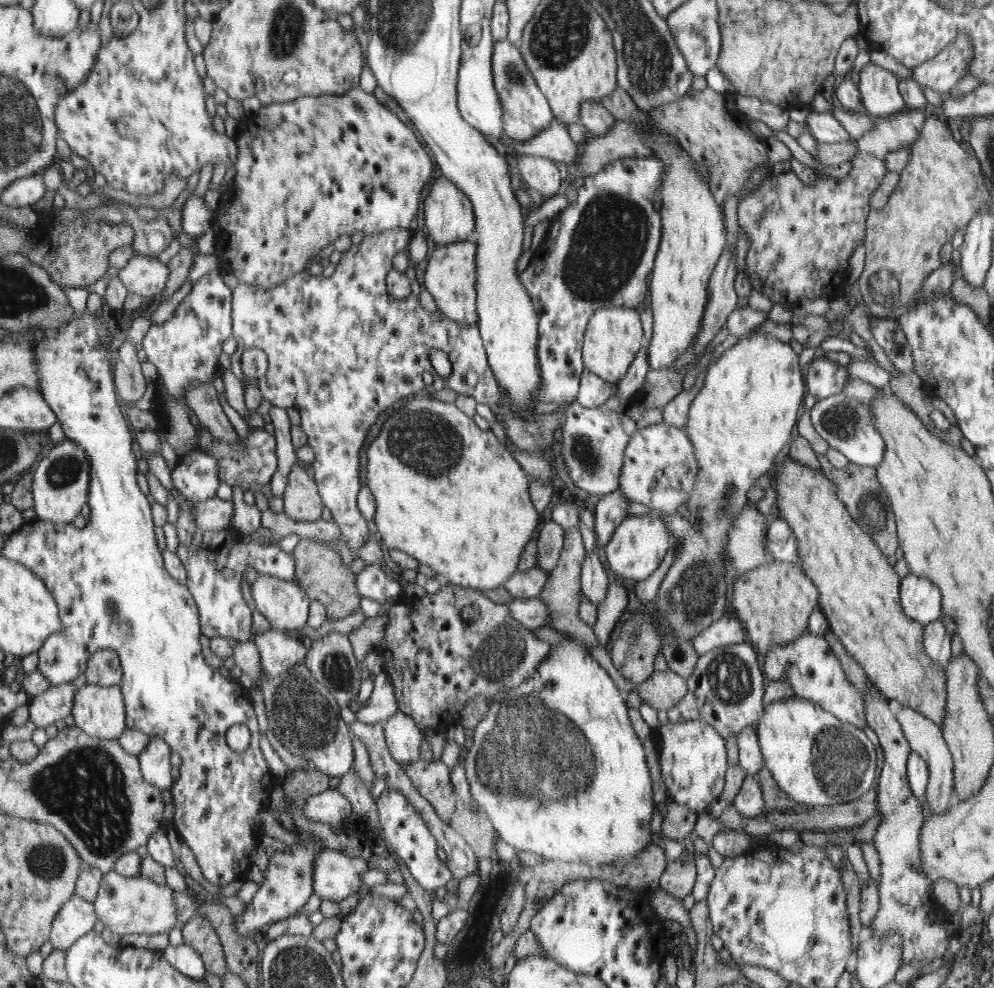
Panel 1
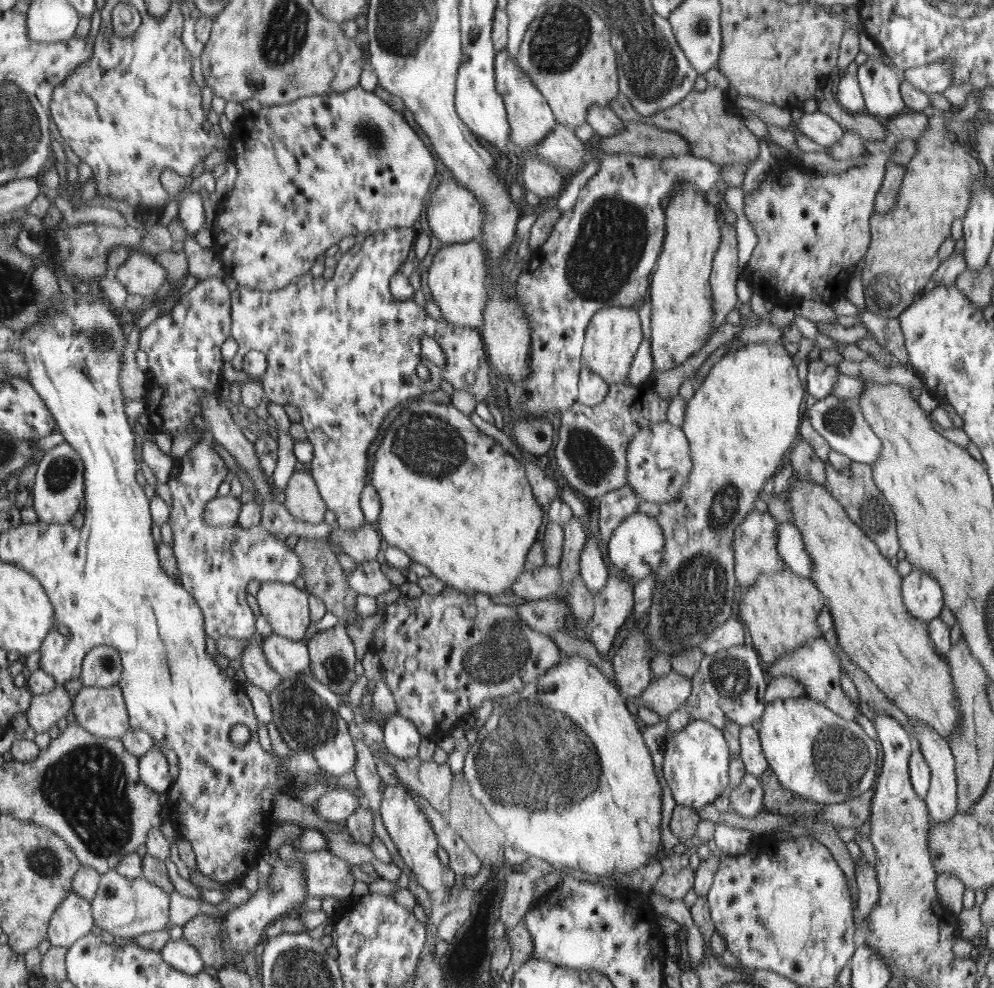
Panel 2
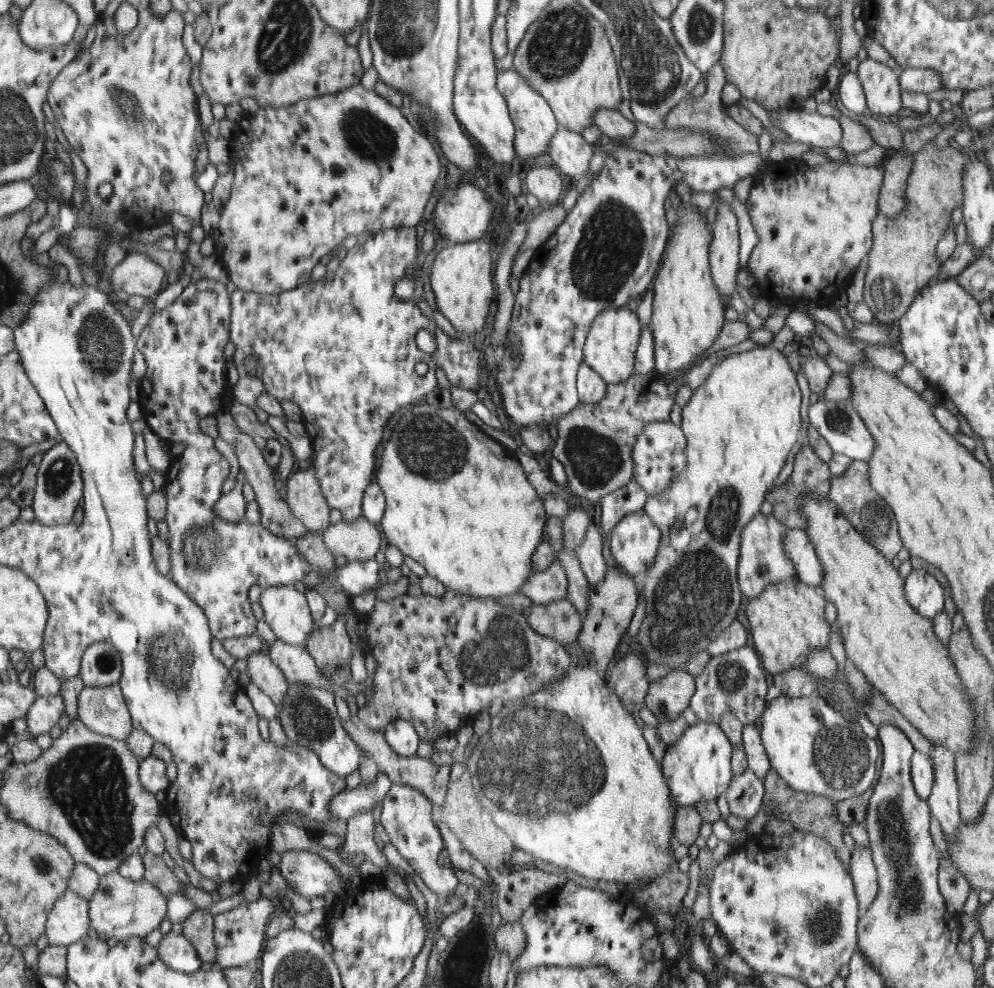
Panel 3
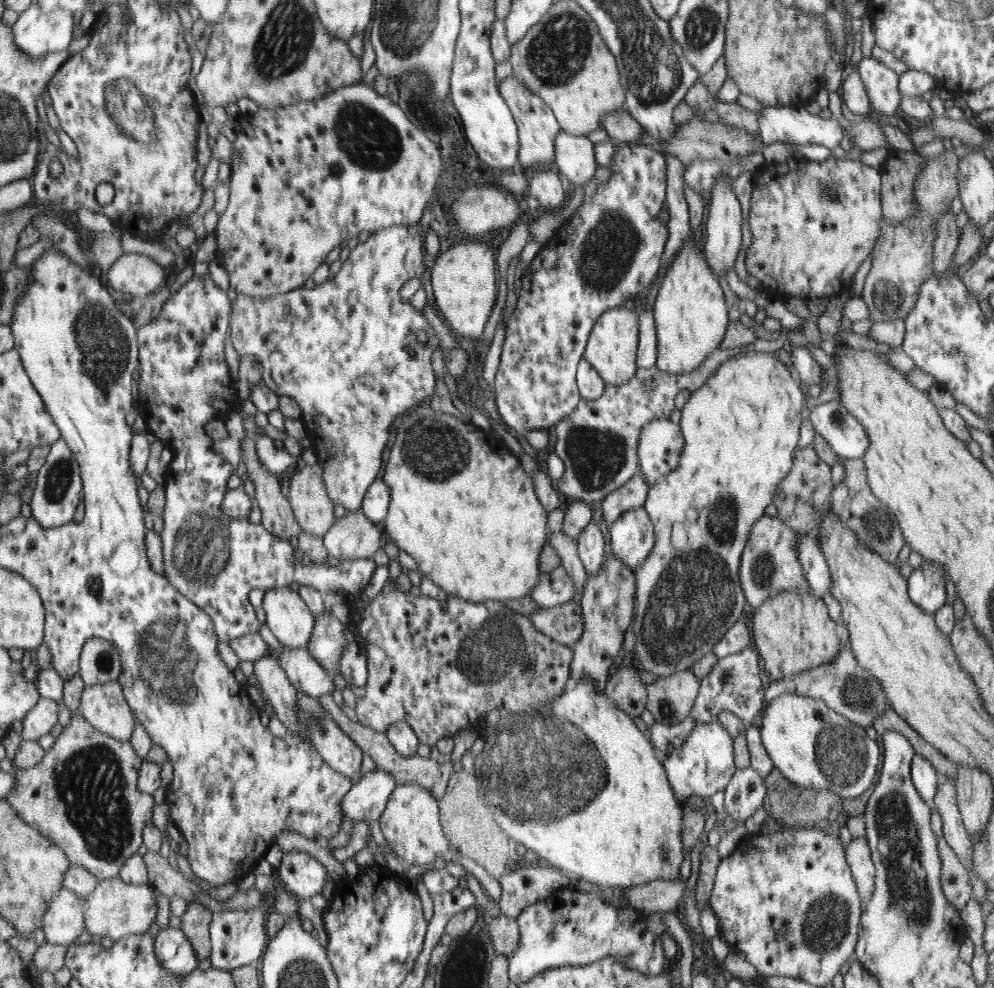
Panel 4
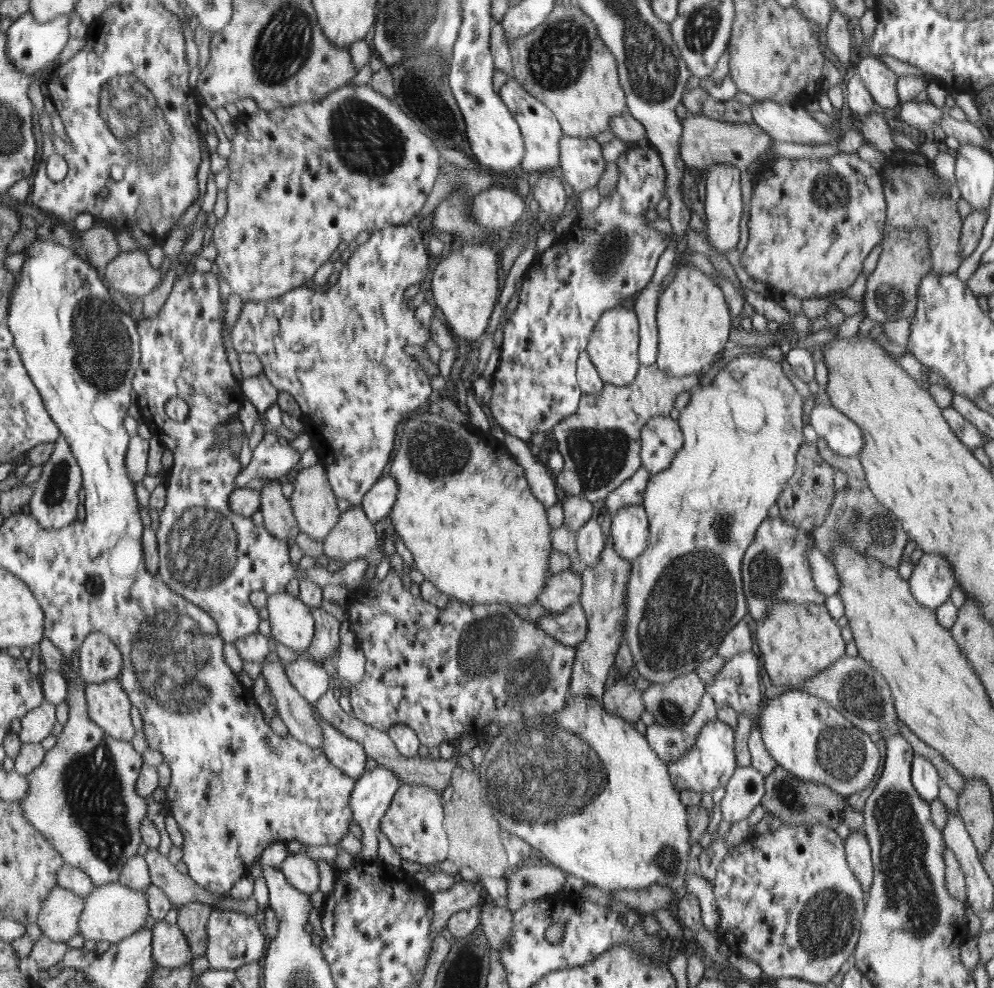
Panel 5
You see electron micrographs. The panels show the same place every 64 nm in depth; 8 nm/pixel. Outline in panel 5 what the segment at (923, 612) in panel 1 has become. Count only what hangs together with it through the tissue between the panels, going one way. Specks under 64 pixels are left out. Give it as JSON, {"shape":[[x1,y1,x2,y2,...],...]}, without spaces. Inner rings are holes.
{"shape":[[926,553,914,563,914,570,908,581,916,602,932,611,949,600,951,590,957,583,944,556]]}

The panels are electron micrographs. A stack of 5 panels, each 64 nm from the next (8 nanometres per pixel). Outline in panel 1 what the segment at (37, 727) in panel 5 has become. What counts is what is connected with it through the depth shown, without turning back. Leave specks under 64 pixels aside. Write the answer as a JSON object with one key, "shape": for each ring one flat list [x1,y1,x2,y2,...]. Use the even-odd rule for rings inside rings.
{"shape":[[81,675,67,683,51,685,48,690,30,698,29,719,36,727,45,729,56,720,70,716,75,692,83,683,84,676]]}

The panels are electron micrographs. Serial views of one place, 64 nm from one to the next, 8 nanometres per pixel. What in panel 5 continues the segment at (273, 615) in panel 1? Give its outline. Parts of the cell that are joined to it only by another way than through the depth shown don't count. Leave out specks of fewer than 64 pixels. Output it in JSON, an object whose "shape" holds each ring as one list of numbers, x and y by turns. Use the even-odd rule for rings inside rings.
{"shape":[[286,591,268,596,272,637,292,650,306,650,315,640,315,620,310,608]]}

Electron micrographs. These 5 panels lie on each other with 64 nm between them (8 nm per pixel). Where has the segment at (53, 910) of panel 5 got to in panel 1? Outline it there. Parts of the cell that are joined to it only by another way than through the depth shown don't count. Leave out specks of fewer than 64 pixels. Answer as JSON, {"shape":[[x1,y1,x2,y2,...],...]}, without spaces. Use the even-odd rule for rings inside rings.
{"shape":[[74,894,62,905,52,920,49,941,54,949,67,951,94,928,97,912,92,903]]}

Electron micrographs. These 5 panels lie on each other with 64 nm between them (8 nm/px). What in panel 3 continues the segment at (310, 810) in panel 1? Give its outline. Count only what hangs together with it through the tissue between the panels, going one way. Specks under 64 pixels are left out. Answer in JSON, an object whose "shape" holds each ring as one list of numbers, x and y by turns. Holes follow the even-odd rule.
{"shape":[[379,771,374,784,368,786,362,782,356,788,340,791,340,794,332,799,332,813,335,814,336,818,348,820,362,812,373,812,377,804,382,805,393,785,394,782,391,778]]}

